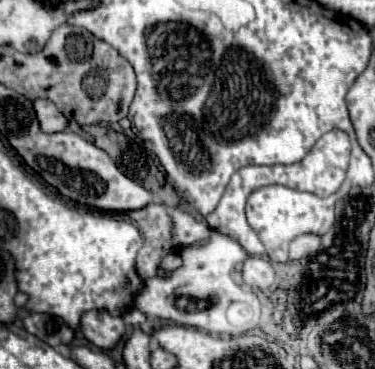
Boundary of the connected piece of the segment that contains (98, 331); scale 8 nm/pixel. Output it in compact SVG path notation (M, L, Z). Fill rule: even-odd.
M106 310L84 312L80 320L80 332L94 346L110 350L118 344L120 336L124 334L124 320L120 316L112 316Z

